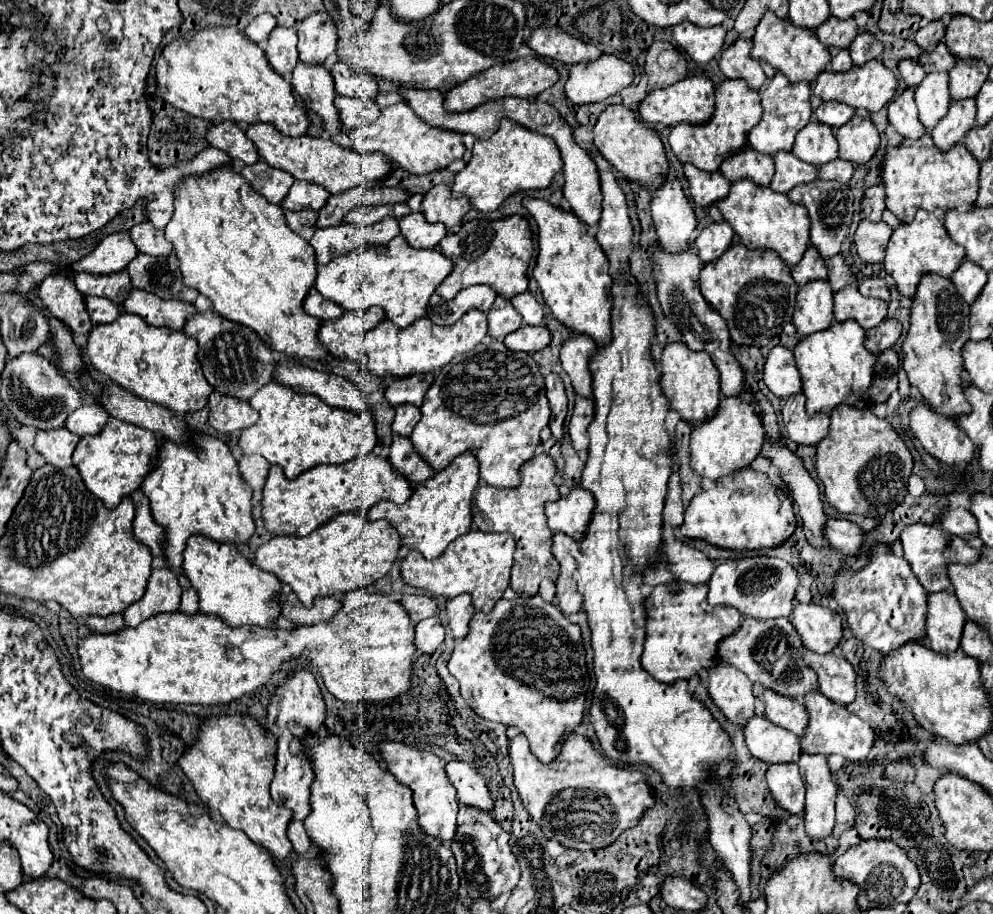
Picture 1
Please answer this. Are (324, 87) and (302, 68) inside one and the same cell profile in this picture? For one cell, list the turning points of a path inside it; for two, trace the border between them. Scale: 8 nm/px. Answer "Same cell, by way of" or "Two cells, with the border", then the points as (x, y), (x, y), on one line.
Same cell, by way of (321, 79)

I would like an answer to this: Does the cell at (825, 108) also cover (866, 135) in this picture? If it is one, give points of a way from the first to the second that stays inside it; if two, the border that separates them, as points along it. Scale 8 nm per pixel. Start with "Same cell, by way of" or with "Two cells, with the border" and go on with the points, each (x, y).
Two cells, with the border (835, 130), (839, 130), (840, 127), (843, 127), (844, 125), (846, 125), (846, 123), (851, 122), (851, 120), (855, 118), (855, 114), (858, 113)

